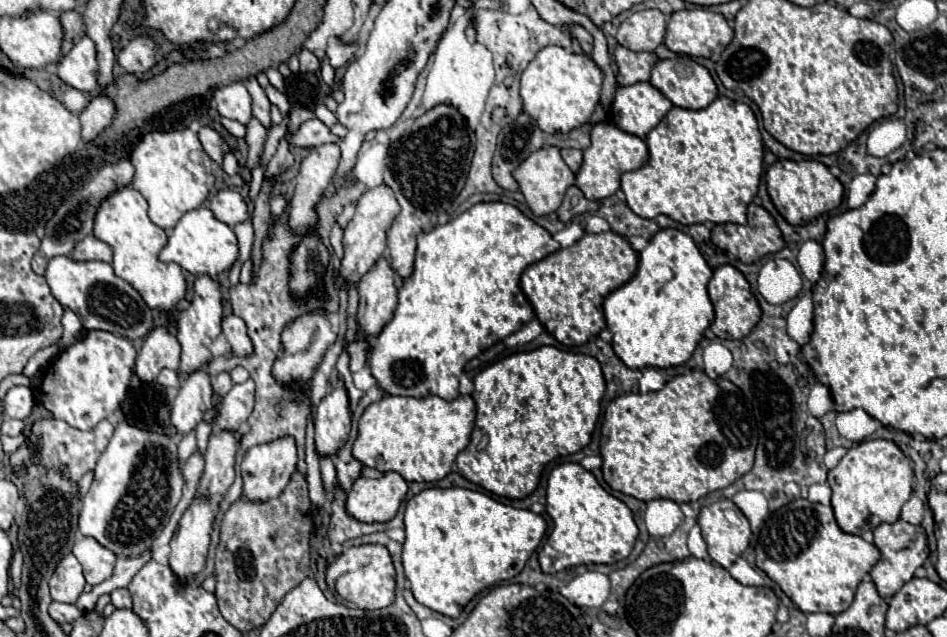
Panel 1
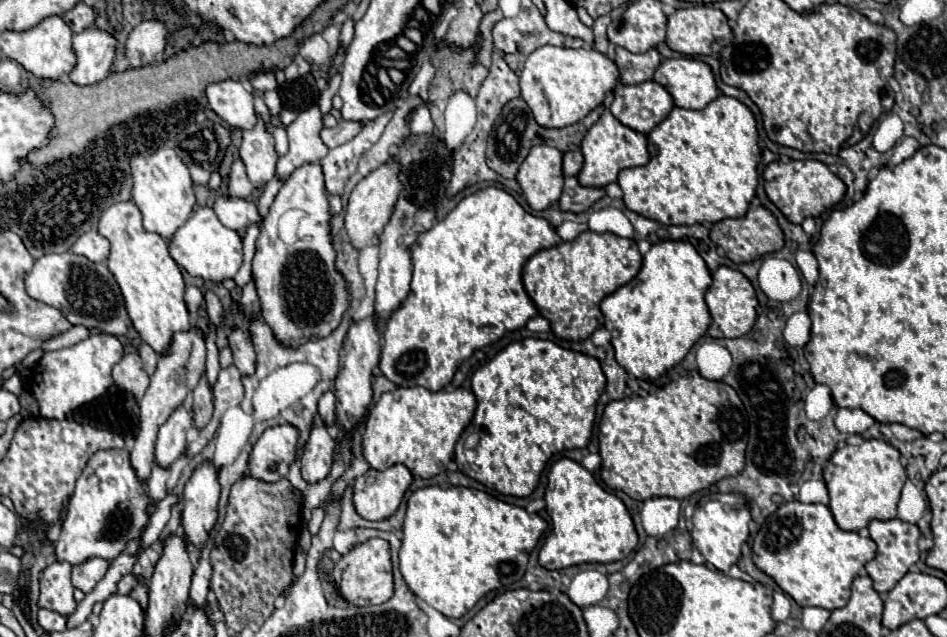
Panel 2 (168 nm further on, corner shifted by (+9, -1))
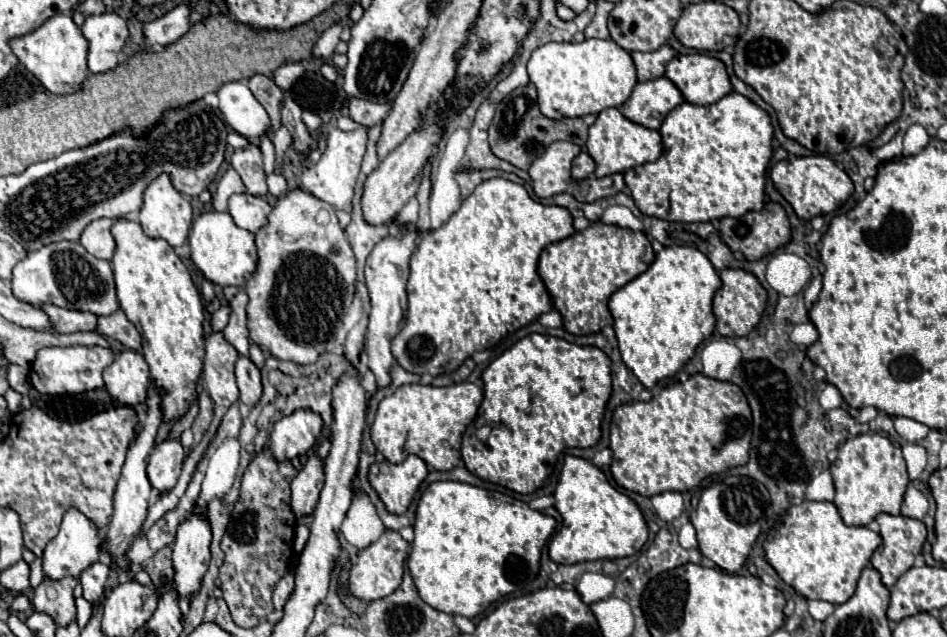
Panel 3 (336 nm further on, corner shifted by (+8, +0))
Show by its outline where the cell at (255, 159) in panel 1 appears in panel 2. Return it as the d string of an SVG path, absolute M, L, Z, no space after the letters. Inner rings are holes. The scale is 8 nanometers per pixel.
M237 160L231 166L229 192L231 192L231 196L237 196L237 198L247 198L253 192L253 184L249 184L249 176L247 176L245 164L241 164L241 160Z

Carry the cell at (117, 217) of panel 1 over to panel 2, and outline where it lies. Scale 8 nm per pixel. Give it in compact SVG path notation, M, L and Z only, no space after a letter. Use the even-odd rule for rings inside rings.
M131 200L109 206L99 218L97 232L111 242L107 266L123 292L125 306L135 330L139 332L141 340L147 342L157 354L165 352L175 332L191 328L189 312L183 300L183 276L167 252L167 240L155 232L147 232L141 226L141 212Z

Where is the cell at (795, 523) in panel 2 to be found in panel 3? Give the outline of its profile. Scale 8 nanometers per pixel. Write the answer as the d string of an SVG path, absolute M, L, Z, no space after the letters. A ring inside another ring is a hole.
M802 501L800 505L792 505L786 511L786 515L782 517L782 523L776 525L776 529L764 541L764 551L766 551L768 563L776 569L776 573L782 577L784 583L796 589L796 593L804 595L806 599L822 599L822 601L840 605L840 603L846 603L854 595L860 573L870 563L870 557L880 543L882 543L882 537L870 531L868 527L848 527L842 521L834 503Z

